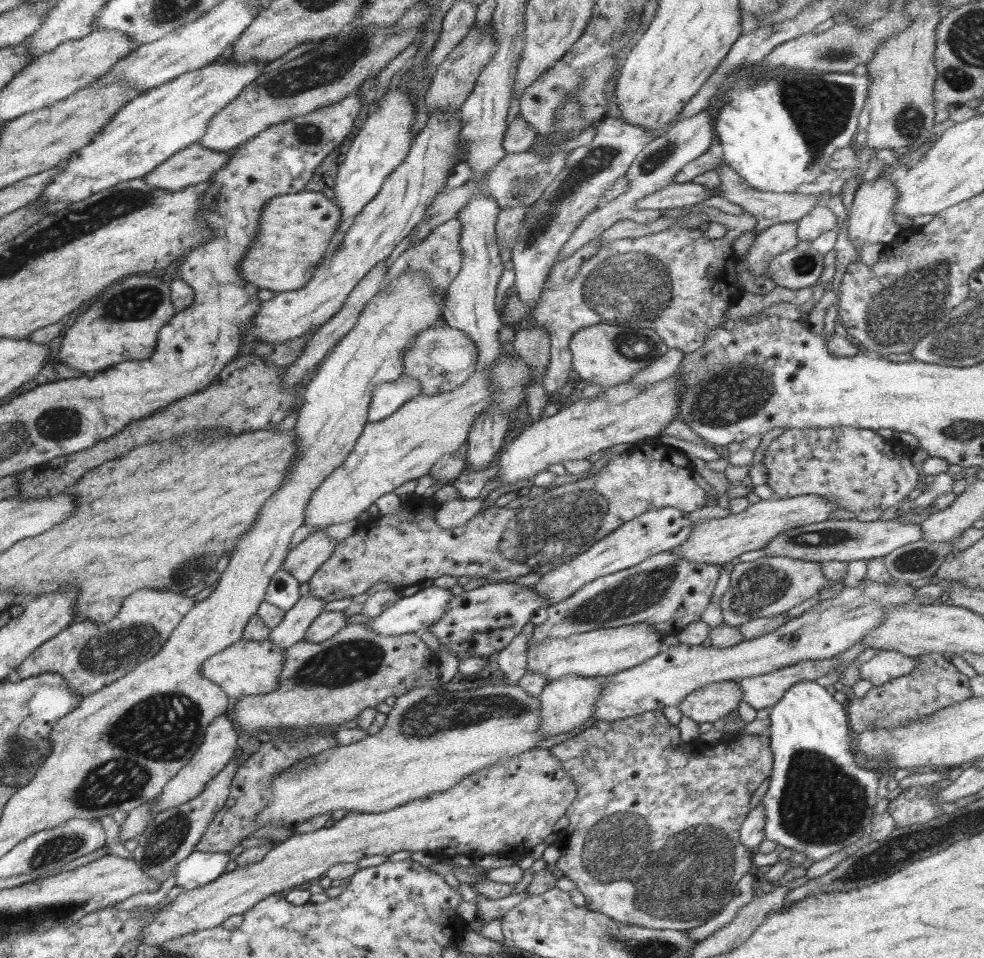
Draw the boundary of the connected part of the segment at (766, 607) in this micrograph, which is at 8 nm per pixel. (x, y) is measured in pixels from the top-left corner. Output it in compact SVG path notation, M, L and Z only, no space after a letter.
M787 556L761 557L735 565L730 585L720 600L723 623L738 627L755 618L786 613L797 604L818 594L830 581L821 569L820 562L788 558Z

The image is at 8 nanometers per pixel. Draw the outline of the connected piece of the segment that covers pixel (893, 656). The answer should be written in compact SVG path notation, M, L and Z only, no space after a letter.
M893 650L880 651L860 665L860 680L870 681L873 686L881 686L890 680L912 673L914 666L917 666L915 657Z

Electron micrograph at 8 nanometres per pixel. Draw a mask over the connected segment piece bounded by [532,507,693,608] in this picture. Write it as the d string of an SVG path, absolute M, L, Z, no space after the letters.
M662 507L656 510L643 512L635 519L620 525L598 542L566 564L543 574L540 581L532 588L547 598L547 606L567 599L587 582L607 574L618 573L626 568L636 567L659 552L673 550L676 546L684 544L691 535L693 523L688 519L688 513L683 513L674 507Z

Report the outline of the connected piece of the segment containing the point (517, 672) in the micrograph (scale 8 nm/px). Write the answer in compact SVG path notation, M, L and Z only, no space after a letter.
M515 636L499 653L499 670L506 676L510 686L518 686L519 680L527 673L527 652L529 638Z

